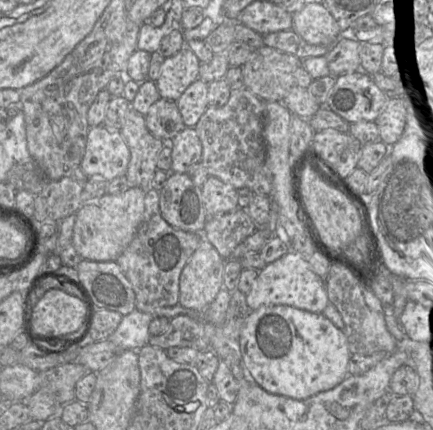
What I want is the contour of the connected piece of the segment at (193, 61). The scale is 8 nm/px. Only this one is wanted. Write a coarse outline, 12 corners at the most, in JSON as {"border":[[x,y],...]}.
{"border":[[186,45],[165,58],[155,81],[160,97],[177,101],[199,78]]}

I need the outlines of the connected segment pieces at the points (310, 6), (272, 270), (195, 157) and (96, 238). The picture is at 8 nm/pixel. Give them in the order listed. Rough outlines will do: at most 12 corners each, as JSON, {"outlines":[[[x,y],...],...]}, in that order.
{"outlines":[[[322,3],[292,16],[292,31],[312,46],[334,46],[341,31]],[[291,250],[259,271],[252,311],[287,305],[322,313],[324,278]],[[194,127],[169,142],[171,171],[187,173],[201,162],[202,144]],[[146,190],[85,202],[72,241],[82,259],[116,261],[144,218]]]}

